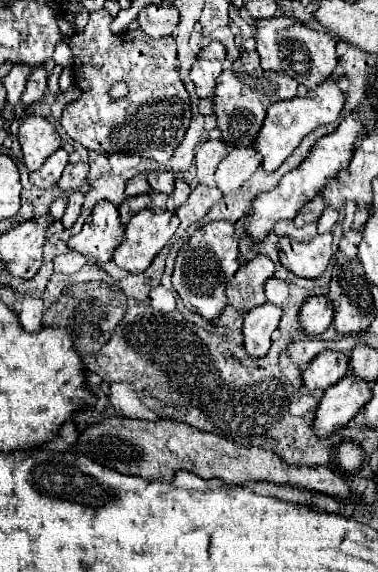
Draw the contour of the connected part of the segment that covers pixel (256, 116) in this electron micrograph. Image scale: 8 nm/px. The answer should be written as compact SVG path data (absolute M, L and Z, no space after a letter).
M244 50L240 58L232 64L232 68L224 70L218 76L216 92L214 92L214 112L218 116L218 128L222 132L222 140L232 146L248 148L254 142L256 132L262 128L262 120L266 116L266 108L278 100L290 100L296 96L298 82L280 72L266 72L260 66L260 56L256 52Z

